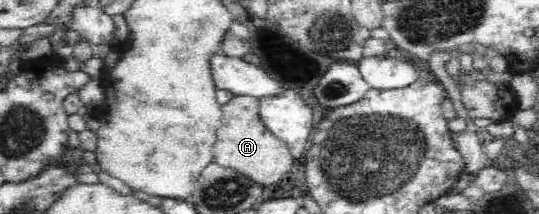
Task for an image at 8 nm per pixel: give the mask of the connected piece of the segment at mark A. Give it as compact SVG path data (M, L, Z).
M235 96L221 107L221 124L214 144L214 161L242 174L254 185L274 186L287 176L293 164L290 150L262 125L258 117L259 100L253 96Z

